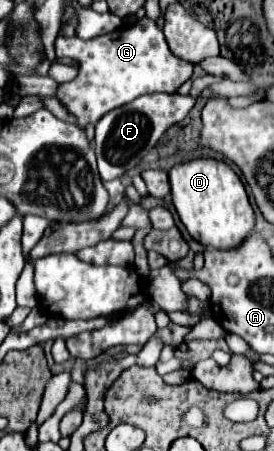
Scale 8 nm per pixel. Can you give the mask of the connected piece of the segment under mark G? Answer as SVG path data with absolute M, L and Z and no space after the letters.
M147 17L131 27L123 27L121 31L113 31L91 41L57 37L55 53L57 57L71 57L81 63L77 77L57 87L57 99L77 119L79 129L95 125L105 113L127 105L139 95L155 91L175 93L193 73L193 65L169 51L161 27Z

